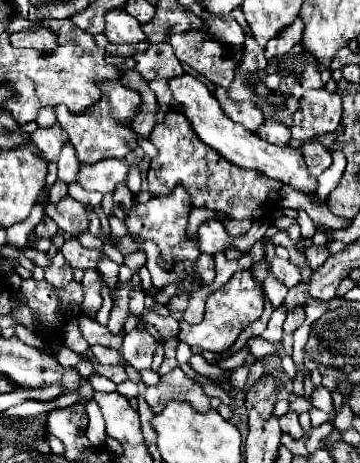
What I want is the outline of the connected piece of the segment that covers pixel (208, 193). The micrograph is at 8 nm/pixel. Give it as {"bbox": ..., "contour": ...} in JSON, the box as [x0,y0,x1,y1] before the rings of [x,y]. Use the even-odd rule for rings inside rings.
{"bbox":[148,110,278,218],"contour":[[[170,110],[164,116],[164,124],[156,124],[150,142],[156,146],[158,156],[150,162],[148,168],[148,184],[150,194],[166,196],[176,186],[184,186],[190,190],[190,204],[194,208],[208,208],[216,214],[226,214],[232,218],[270,218],[278,208],[278,188],[276,180],[258,174],[256,170],[244,170],[228,160],[224,160],[216,150],[206,146],[194,130],[190,130],[190,122],[180,112]]]}

